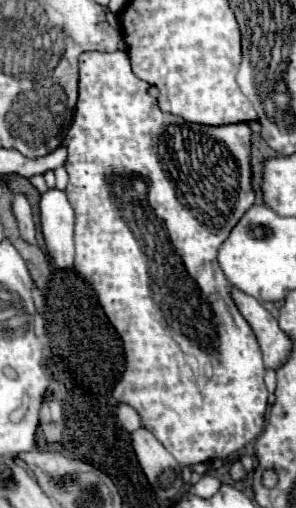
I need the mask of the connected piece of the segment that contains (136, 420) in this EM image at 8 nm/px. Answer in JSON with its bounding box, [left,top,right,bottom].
[116,404,142,432]

